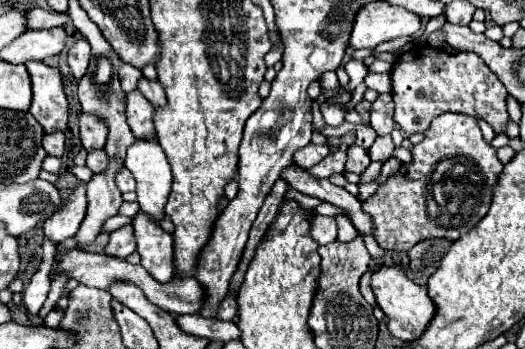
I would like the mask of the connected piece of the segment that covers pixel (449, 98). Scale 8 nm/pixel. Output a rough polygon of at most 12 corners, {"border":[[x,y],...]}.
{"border":[[414,45],[390,75],[394,123],[448,111],[506,129],[508,91],[476,53]]}

